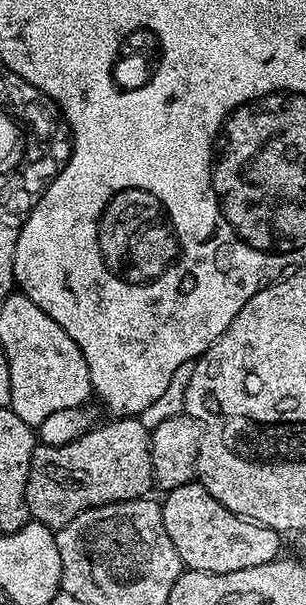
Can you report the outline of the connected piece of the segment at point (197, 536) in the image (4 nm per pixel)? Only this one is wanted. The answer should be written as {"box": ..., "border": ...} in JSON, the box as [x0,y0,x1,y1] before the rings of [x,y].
{"box":[160,482,282,574],"border":[[[199,482],[164,493],[160,505],[163,526],[167,526],[167,534],[171,542],[175,542],[175,550],[179,550],[179,558],[186,569],[227,574],[231,570],[247,570],[247,566],[263,566],[278,559],[282,533],[246,520],[244,516],[236,516],[227,506],[215,502]]]}

